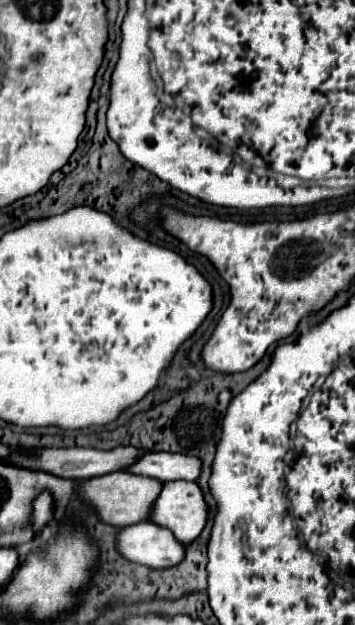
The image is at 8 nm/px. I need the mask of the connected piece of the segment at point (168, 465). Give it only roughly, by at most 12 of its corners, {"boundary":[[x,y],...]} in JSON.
{"boundary":[[146,452],[124,468],[130,474],[196,480],[200,460],[184,454]]}

